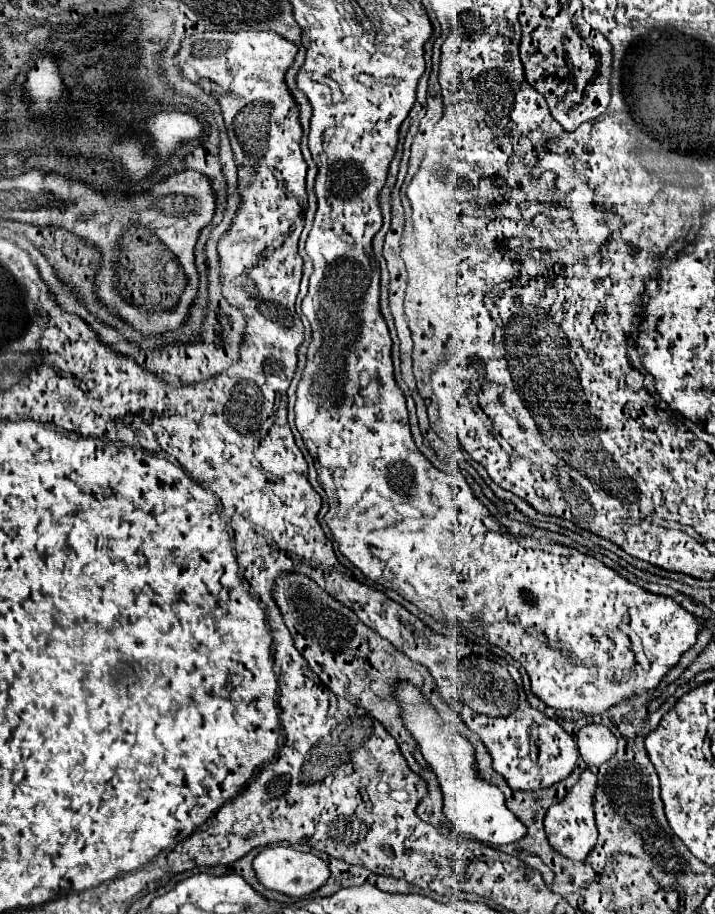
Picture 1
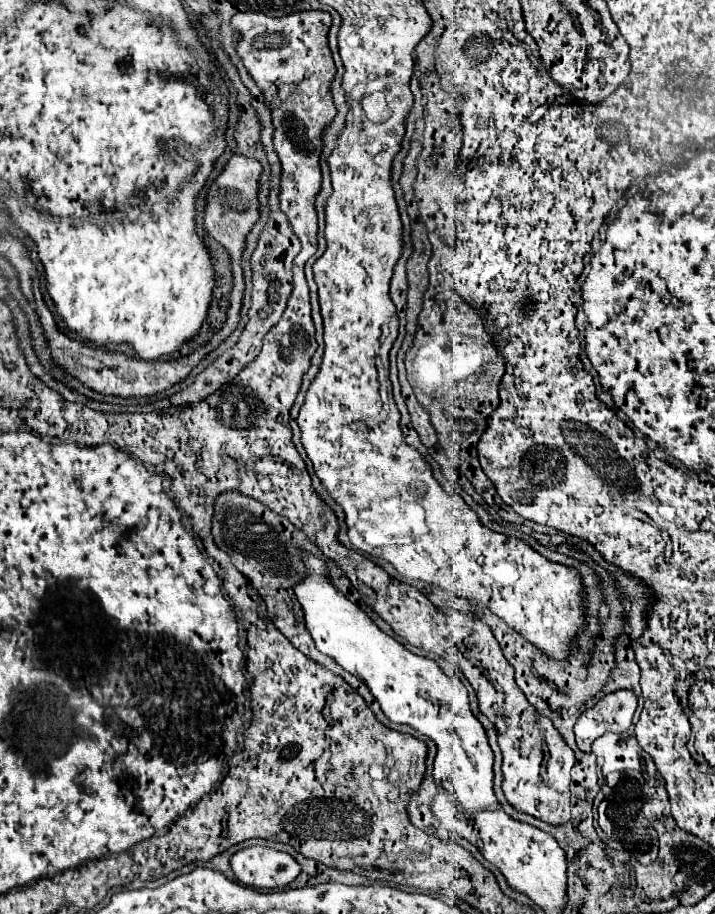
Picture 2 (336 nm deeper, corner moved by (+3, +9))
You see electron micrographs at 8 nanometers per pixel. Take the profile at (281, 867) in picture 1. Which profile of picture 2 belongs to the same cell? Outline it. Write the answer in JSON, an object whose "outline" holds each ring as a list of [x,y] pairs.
{"outline":[[[266,846],[242,848],[232,856],[230,864],[244,886],[268,890],[288,886],[302,872],[300,864],[288,852]]]}

